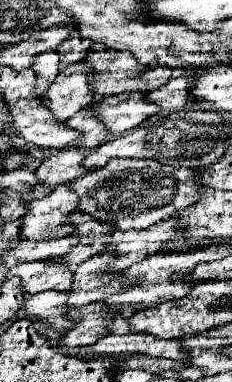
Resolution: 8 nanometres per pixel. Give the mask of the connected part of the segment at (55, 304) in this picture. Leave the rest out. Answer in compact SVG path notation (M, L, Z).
M46 290L24 301L25 312L35 321L48 321L57 330L70 330L74 323L67 318L71 307L65 292Z

